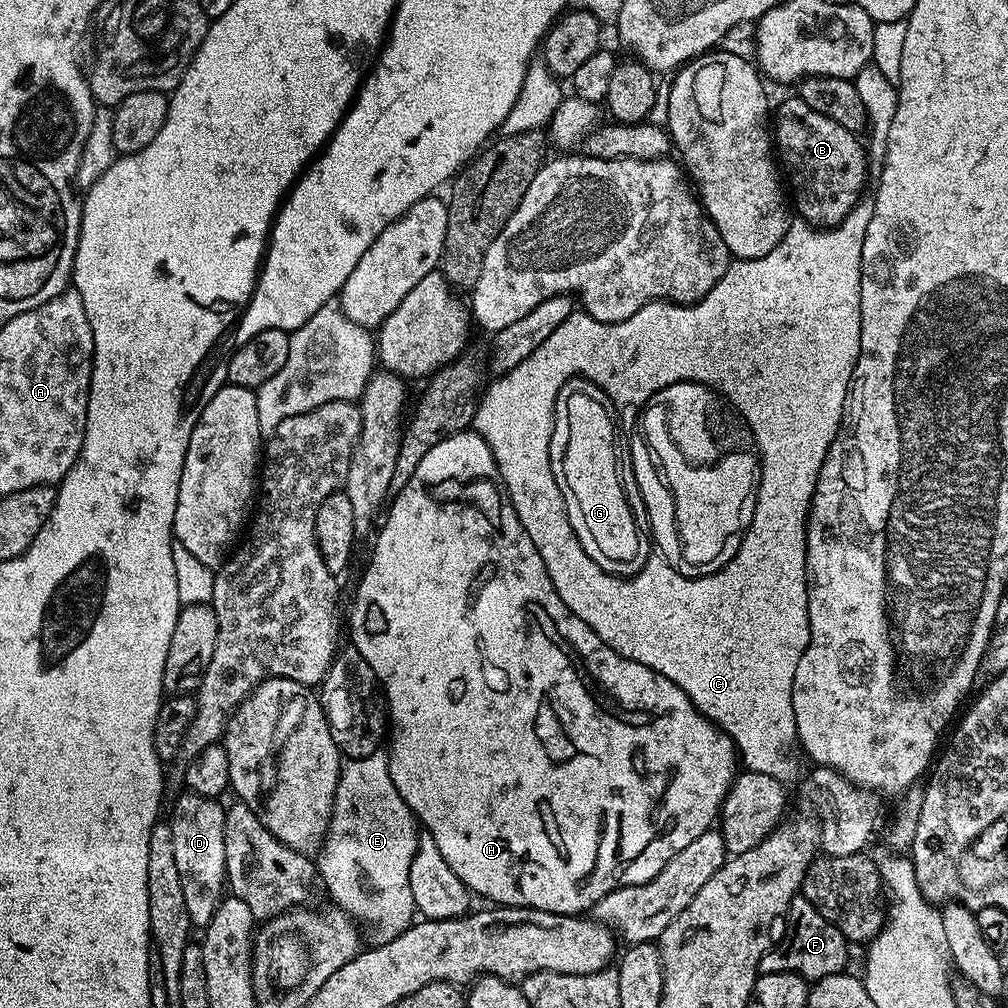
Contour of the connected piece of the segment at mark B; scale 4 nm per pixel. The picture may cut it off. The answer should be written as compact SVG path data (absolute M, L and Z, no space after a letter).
M792 94L792 97L789 100L784 100L780 105L775 105L774 108L774 148L778 153L778 160L781 165L784 164L788 167L788 172L792 175L792 184L796 187L796 208L801 217L807 220L809 224L813 226L835 226L840 224L846 217L848 217L849 210L852 209L853 206L860 200L860 197L865 195L866 188L864 188L864 183L870 180L869 169L868 169L868 154L865 148L865 145L862 143L862 140L859 140L857 133L853 131L851 128L847 128L846 126L842 126L838 122L834 120L834 118L830 118L826 114L819 112L818 110L811 108L806 104L806 102L802 102L799 98L799 95Z

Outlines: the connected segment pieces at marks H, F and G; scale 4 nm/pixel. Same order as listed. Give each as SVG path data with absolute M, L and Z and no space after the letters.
M475 430L454 434L431 448L426 458L418 462L418 470L410 474L403 490L395 493L383 520L380 533L379 528L375 533L372 557L356 588L350 644L370 662L370 670L374 670L384 690L390 717L387 774L394 778L394 786L398 786L398 794L402 794L413 816L423 827L424 824L428 827L427 835L434 838L438 854L446 858L446 866L458 874L469 893L477 892L493 905L505 908L537 908L563 916L584 914L595 909L596 903L615 888L650 882L678 850L690 846L698 834L709 831L717 823L724 795L738 768L731 738L706 719L670 678L610 650L558 598L558 590L554 590L554 582L546 574L542 554L538 554L534 542L530 542L530 534L518 522L518 514L498 479L494 454Z
M797 894L790 902L786 923L784 937L781 940L779 937L772 949L760 959L759 974L797 972L805 980L815 982L845 971L850 957L849 941L837 925L818 914L816 907L803 894Z
M573 378L558 390L556 416L552 419L552 424L560 426L558 434L564 434L564 480L558 482L558 490L562 490L566 514L582 550L586 550L586 554L594 558L594 562L598 562L598 566L602 566L608 575L632 578L643 569L640 567L644 564L644 556L640 553L640 528L628 505L628 496L620 485L620 472L616 469L616 428L612 425L607 407L609 405L602 399L600 389L590 380Z

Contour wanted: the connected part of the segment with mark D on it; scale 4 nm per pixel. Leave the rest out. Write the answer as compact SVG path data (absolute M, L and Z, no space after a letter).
M181 791L172 808L172 833L174 834L174 862L178 865L178 878L182 878L182 898L186 901L186 914L197 929L207 928L214 910L226 892L224 871L224 813L225 805L219 799Z

